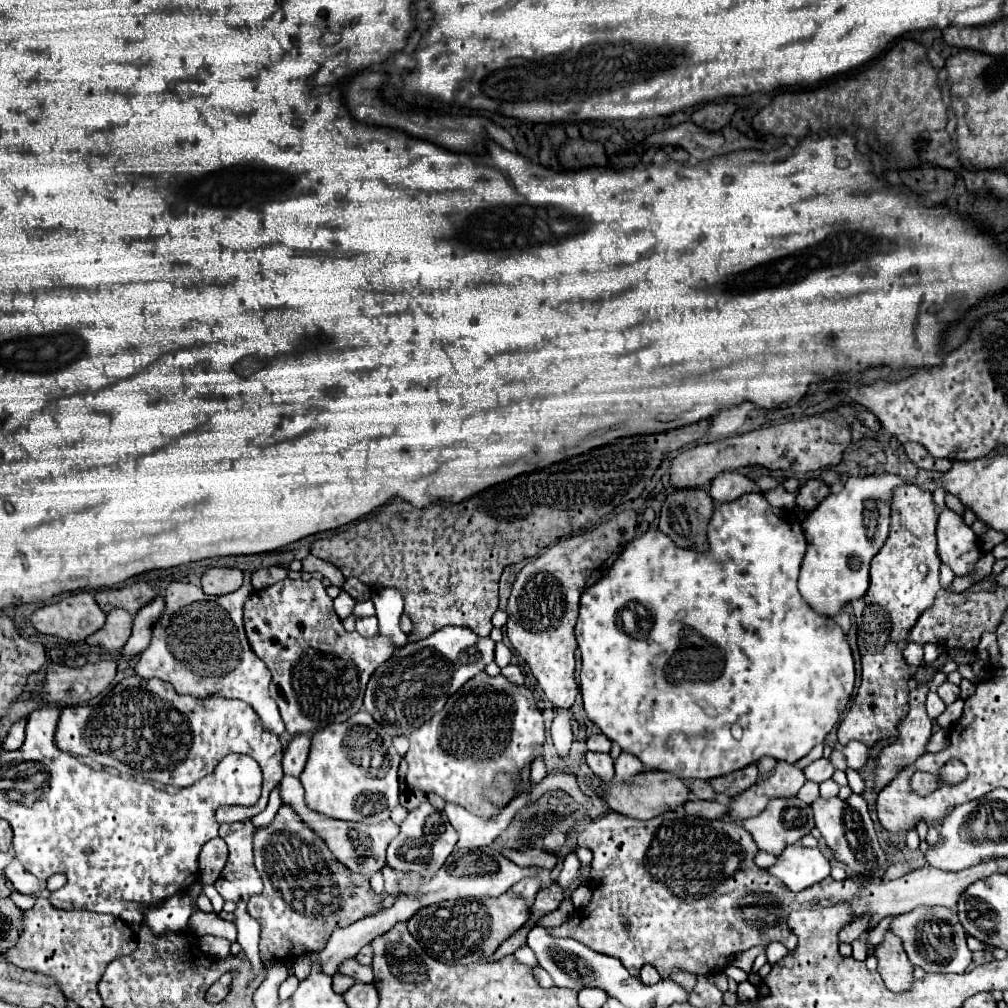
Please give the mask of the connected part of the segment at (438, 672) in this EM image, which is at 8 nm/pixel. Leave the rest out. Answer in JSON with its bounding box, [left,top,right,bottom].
[363,627,493,735]

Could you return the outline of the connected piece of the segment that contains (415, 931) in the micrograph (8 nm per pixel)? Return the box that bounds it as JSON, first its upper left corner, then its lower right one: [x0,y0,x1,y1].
[407,893,529,965]

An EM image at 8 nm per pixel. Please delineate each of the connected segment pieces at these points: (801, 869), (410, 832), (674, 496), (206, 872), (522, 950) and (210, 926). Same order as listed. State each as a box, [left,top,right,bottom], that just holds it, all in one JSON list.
[[767,843,829,891],[387,803,459,879],[659,489,715,551],[199,837,227,885],[513,945,539,967],[189,911,237,941]]

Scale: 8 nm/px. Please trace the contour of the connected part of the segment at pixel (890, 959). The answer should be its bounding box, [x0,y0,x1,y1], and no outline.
[875,931,915,993]

